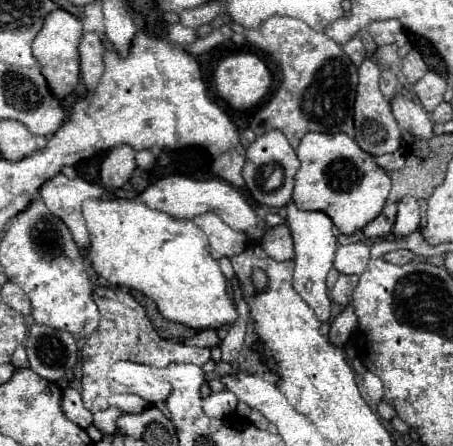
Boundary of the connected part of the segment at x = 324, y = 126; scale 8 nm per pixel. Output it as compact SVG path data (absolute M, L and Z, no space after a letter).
M271 16L259 28L243 32L245 42L259 46L281 62L283 84L275 98L257 112L253 130L257 136L279 128L295 146L305 132L345 132L355 134L351 110L357 90L357 66L343 48L327 34L309 28L303 20L291 16Z

